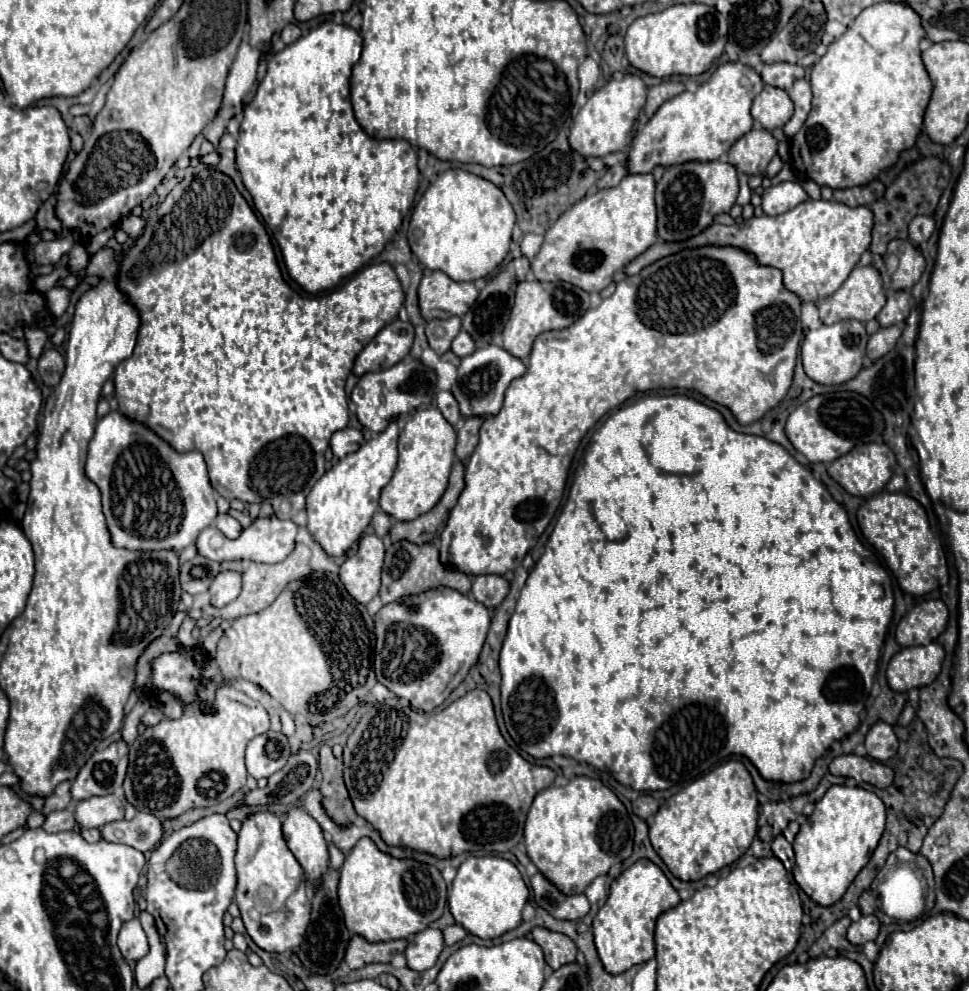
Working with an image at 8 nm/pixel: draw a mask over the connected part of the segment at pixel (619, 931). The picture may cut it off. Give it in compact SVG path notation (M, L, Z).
M639 860L613 880L609 898L593 920L595 946L605 972L621 974L655 958L655 922L663 912L675 908L679 902L681 898L663 870L649 860Z

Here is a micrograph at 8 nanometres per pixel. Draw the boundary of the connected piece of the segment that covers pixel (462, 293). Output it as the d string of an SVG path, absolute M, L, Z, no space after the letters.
M429 272L419 284L419 308L425 320L463 316L479 292L473 282L453 282L443 272Z

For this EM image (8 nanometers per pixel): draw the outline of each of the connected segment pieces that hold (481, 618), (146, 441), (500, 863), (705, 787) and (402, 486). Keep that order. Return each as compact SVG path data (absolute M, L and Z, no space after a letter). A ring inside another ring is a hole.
M435 588L423 592L419 598L419 612L407 612L403 606L387 604L379 610L375 618L375 634L377 634L377 648L375 648L375 674L381 684L385 684L395 696L407 698L413 708L423 712L433 712L437 706L445 702L451 690L465 678L469 668L477 662L479 652L483 648L491 616L483 604L477 604L467 594L461 594L451 588Z
M109 412L97 422L89 442L87 478L101 490L103 514L117 548L137 552L181 552L217 518L215 492L207 478L203 454L179 454L149 428Z
M469 856L457 870L457 876L449 892L449 910L457 924L467 932L483 938L495 940L501 934L517 928L521 924L521 912L529 898L529 888L523 882L521 872L499 856Z
M731 760L711 770L703 778L695 780L679 794L671 796L659 808L659 812L653 818L653 824L649 826L649 840L675 878L683 882L697 882L707 874L715 874L723 866L729 866L731 862L735 862L739 856L747 852L757 832L757 816L759 816L759 802L757 802L757 790L753 786L751 774L739 760Z
M437 408L417 410L413 416L409 416L403 432L399 434L399 462L395 474L391 482L381 490L381 510L401 522L415 520L429 512L447 488L449 472L455 462L455 440L457 434L453 426Z

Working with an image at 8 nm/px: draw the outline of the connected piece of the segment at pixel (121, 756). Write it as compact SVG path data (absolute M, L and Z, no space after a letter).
M123 740L95 752L73 782L71 796L75 800L85 800L91 796L117 794L127 772L127 756L129 746Z

